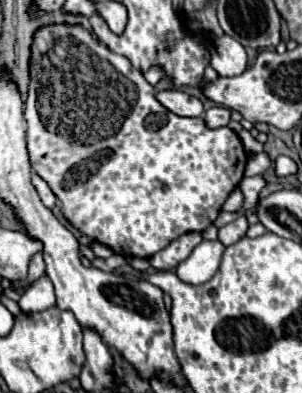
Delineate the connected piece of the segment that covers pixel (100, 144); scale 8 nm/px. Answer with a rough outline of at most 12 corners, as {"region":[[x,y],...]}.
{"region":[[80,24],[32,36],[34,172],[150,258],[240,184],[228,126],[166,110]]}

